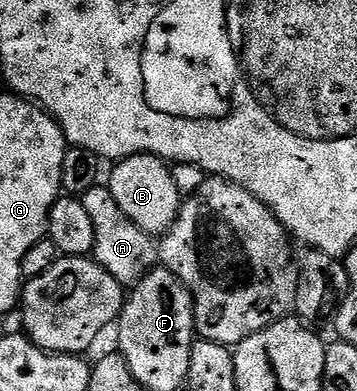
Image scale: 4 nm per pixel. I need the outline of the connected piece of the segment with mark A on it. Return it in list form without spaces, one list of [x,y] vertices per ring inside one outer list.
[[[99,184],[88,188],[81,194],[84,209],[92,219],[95,229],[93,259],[99,262],[117,282],[133,284],[139,282],[150,270],[159,265],[158,246],[151,235],[142,231],[139,226],[124,212],[120,212],[120,204],[116,204],[116,196],[112,196],[109,185]]]

